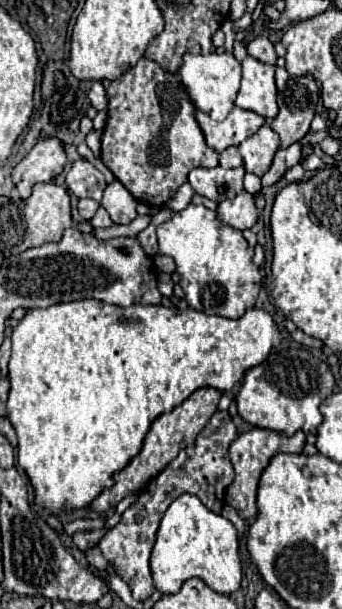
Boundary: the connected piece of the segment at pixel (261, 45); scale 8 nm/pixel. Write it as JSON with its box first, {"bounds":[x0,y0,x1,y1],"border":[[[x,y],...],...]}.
{"bounds":[246,37,276,63],"border":[[[254,37],[248,45],[246,45],[246,49],[248,49],[248,55],[250,57],[254,57],[254,59],[258,59],[258,61],[262,61],[262,63],[276,63],[276,51],[274,51],[274,45],[272,45],[272,41],[268,39],[268,37]]]}

